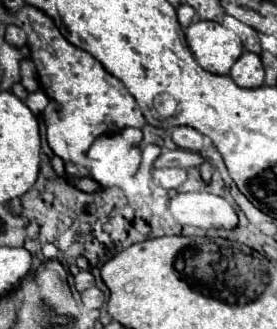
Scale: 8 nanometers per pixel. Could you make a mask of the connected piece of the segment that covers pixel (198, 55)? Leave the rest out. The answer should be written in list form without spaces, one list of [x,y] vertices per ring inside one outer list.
[[[193,21],[185,33],[197,63],[211,73],[229,75],[231,65],[245,53],[243,41],[221,23]]]

